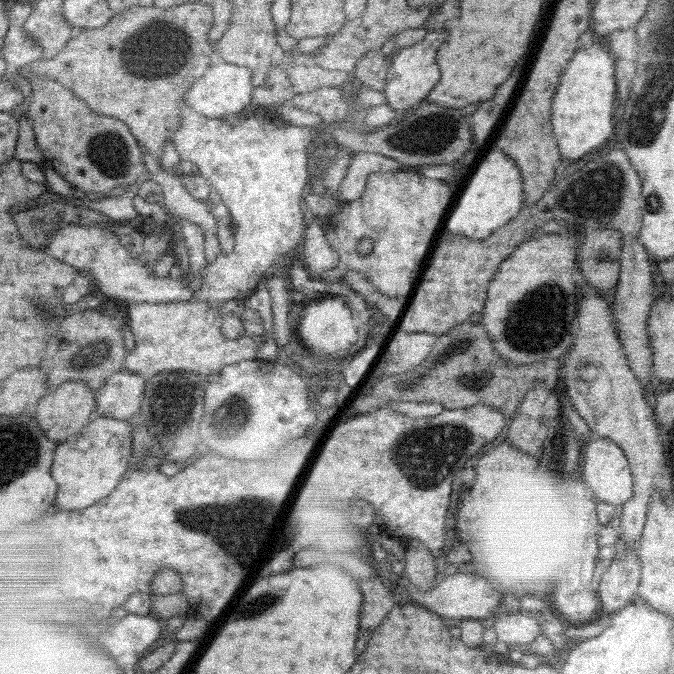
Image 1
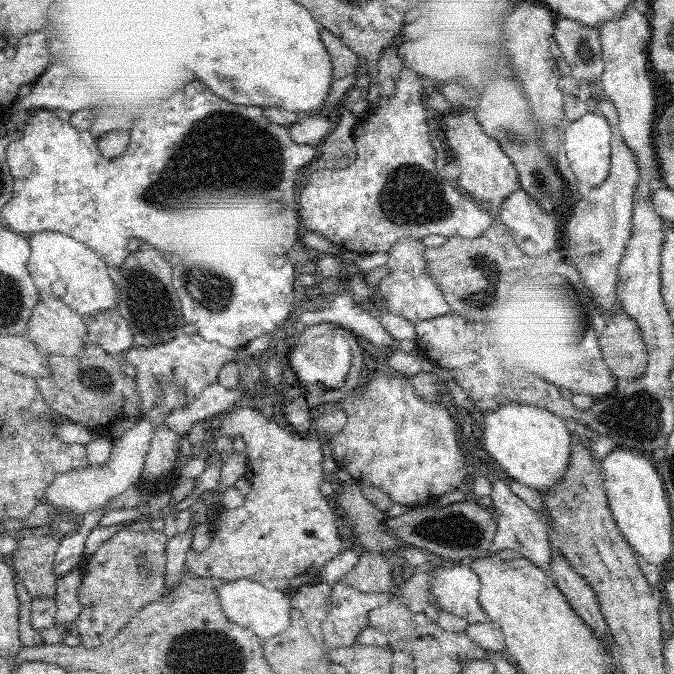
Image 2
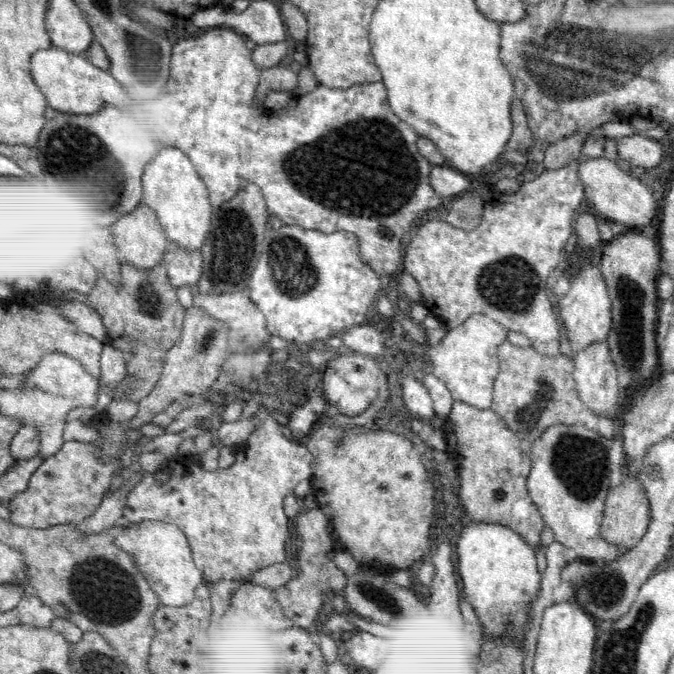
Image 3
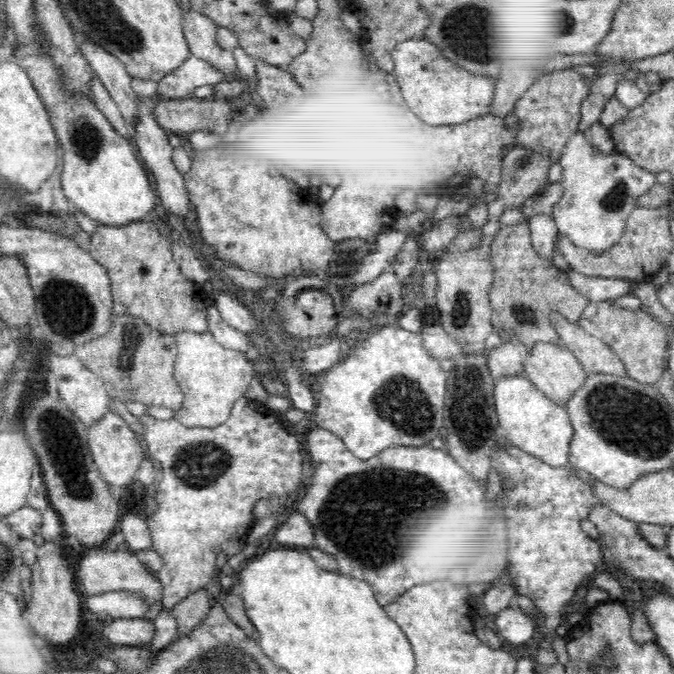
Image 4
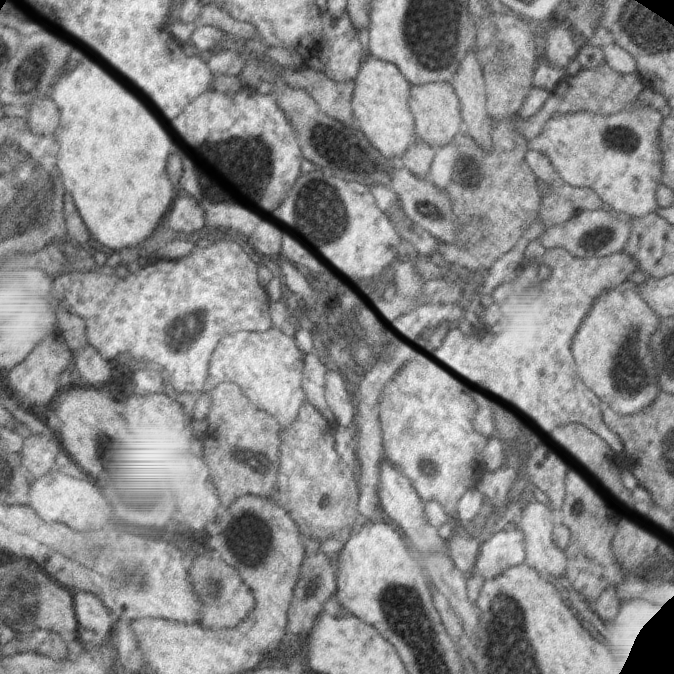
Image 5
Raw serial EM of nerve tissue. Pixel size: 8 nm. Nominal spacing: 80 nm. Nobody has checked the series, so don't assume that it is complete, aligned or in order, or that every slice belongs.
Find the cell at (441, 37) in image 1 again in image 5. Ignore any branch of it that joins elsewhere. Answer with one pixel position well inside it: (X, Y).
(503, 550)

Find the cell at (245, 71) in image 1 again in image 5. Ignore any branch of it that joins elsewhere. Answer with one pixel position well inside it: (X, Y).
(610, 346)

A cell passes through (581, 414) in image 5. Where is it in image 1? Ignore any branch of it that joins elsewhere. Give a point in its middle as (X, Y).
(259, 167)

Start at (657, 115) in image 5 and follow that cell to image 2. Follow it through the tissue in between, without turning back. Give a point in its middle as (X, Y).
(81, 491)

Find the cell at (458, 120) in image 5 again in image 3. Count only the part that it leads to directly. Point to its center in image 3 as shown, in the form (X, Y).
(141, 242)

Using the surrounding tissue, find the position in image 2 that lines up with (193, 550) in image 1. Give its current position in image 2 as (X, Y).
(143, 166)

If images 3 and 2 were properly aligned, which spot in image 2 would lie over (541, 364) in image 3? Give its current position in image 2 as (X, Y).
(475, 249)

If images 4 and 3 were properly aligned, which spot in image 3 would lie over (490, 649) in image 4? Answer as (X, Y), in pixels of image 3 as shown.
(297, 9)

